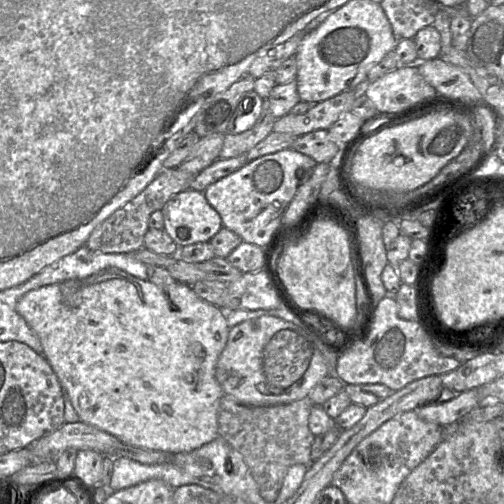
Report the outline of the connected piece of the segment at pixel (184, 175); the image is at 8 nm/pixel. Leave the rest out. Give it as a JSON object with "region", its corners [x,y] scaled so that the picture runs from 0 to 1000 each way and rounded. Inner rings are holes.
{"region":[[[353,333],[323,335],[286,379],[196,444],[183,458],[167,488],[204,502],[262,502],[284,492],[286,470],[296,456],[300,425],[310,417],[321,417],[343,389],[377,375],[389,347],[359,339]]]}

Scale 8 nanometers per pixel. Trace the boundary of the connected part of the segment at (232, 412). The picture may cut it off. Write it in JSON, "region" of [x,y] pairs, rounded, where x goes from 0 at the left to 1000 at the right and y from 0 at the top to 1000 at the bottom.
{"region":[[[454,784],[438,790],[433,817],[435,867],[446,871],[480,903],[510,956],[516,982],[530,996],[540,996],[552,986],[563,946],[579,923],[603,921],[613,927],[621,919],[617,889],[625,865],[613,849],[613,825],[621,806],[623,800],[611,786],[571,802],[538,806],[484,804]]]}

